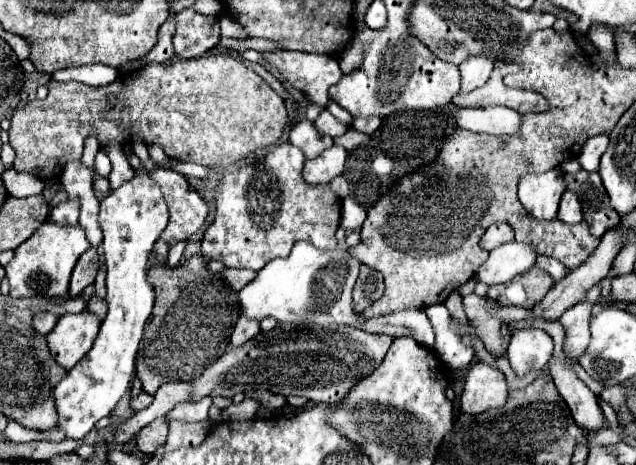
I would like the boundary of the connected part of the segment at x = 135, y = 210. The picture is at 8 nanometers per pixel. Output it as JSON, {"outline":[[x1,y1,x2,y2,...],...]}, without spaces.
{"outline":[[148,174,134,176,100,202,98,222,104,232,108,314,90,352,54,388,58,428,72,440,82,440,100,418,108,416,130,386,138,344,154,304,154,290,146,280,146,262,154,242,168,224,168,206]]}

